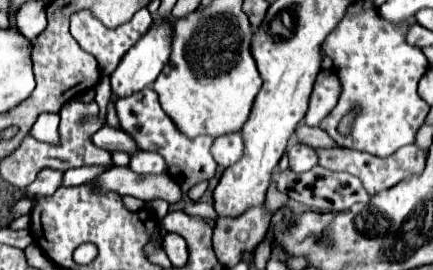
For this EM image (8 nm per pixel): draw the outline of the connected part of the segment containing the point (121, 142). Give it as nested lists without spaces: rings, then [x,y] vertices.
[[[104,125],[100,131],[96,131],[92,137],[92,143],[96,143],[102,149],[108,149],[112,153],[124,151],[128,155],[134,155],[136,151],[140,151],[138,143],[134,141],[134,137],[130,133],[124,133],[122,129],[114,129],[110,125]]]

